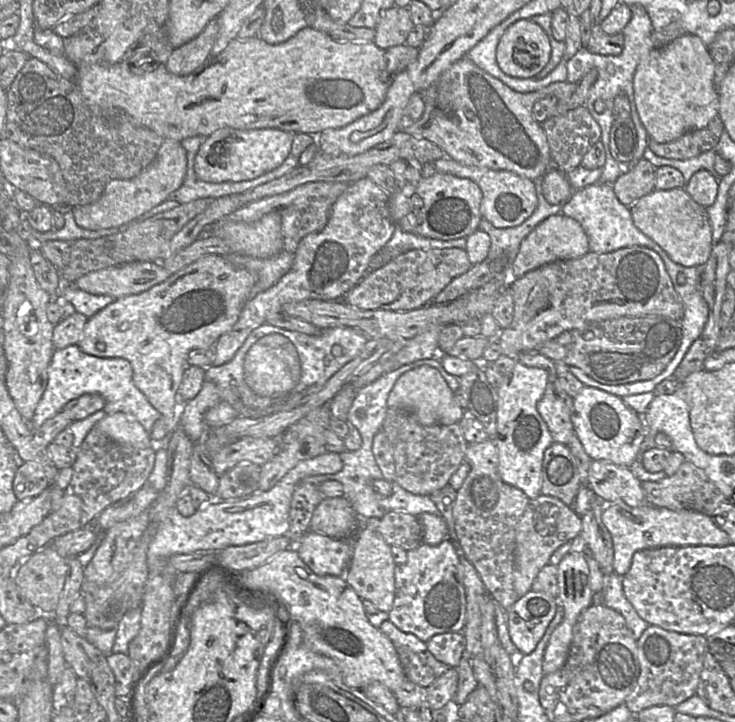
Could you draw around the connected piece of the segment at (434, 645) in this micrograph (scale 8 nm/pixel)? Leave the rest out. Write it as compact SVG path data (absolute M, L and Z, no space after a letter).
M447 632L431 637L426 645L434 657L450 667L457 667L466 647L462 632Z

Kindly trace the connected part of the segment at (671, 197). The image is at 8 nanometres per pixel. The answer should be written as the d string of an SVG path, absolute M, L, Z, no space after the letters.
M685 187L654 189L629 208L635 226L656 242L672 261L685 267L704 265L708 261L714 243L707 208L697 203Z

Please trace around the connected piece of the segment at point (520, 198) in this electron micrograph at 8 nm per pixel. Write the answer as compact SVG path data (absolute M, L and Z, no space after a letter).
M442 158L423 166L422 176L430 176L435 172L452 174L475 182L482 191L480 213L496 228L509 228L522 224L535 211L538 199L534 181L506 170L492 170L476 166L467 166L451 158Z

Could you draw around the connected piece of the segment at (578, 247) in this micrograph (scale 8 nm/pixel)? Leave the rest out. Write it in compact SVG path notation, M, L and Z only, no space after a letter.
M560 212L544 220L521 241L518 253L510 266L510 278L520 278L555 261L580 258L589 251L588 237L581 224Z

